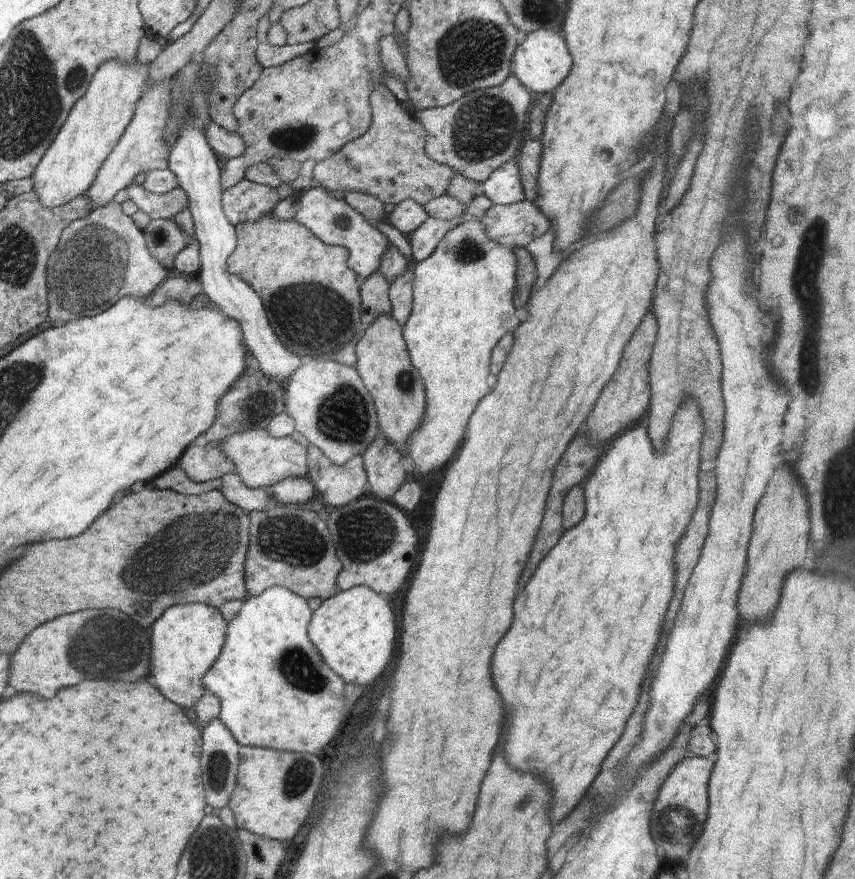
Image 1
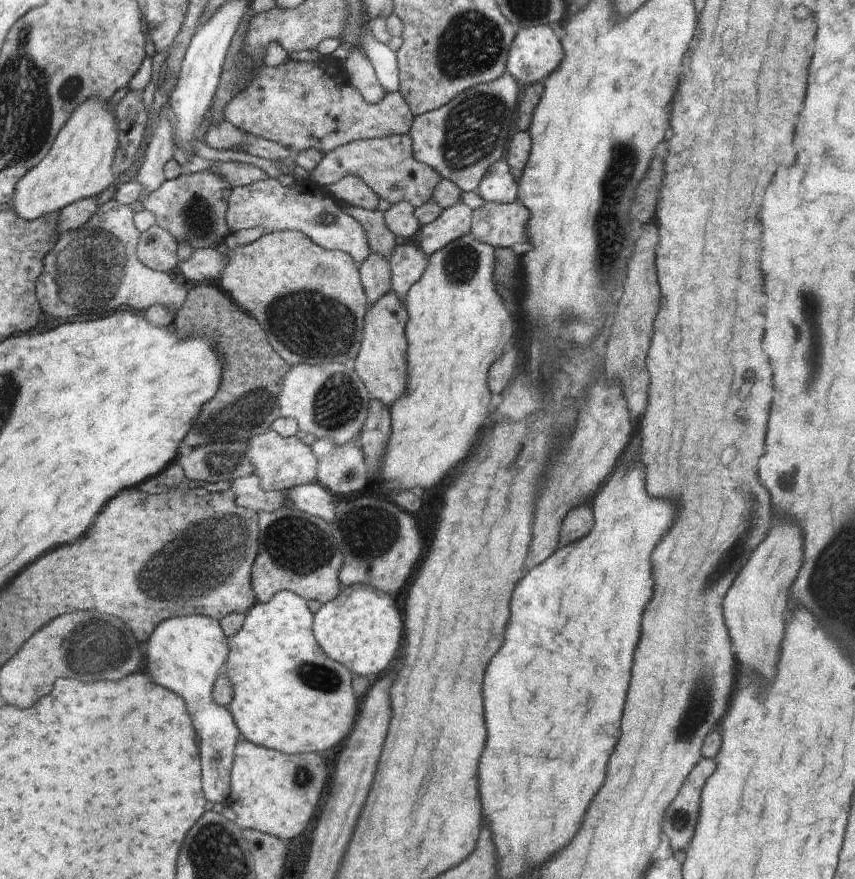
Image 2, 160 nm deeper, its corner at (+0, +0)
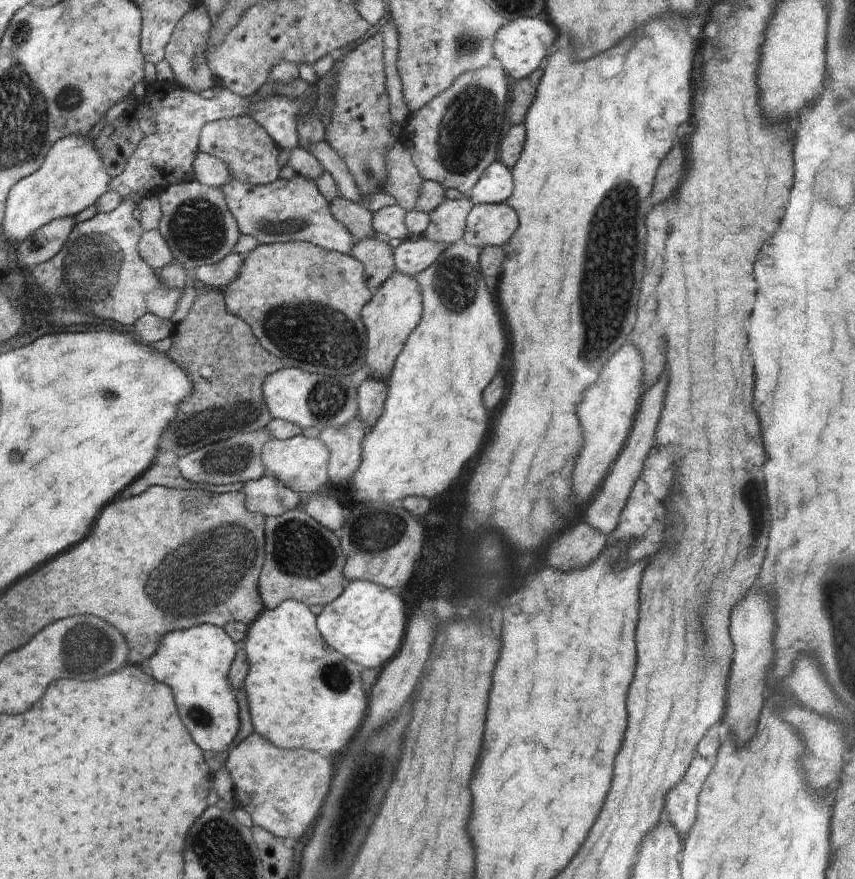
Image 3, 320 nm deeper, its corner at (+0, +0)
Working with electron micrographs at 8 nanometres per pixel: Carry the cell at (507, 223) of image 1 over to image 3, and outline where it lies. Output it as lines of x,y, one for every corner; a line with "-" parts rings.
476,203
469,212
464,236
466,244
500,247
509,242
518,228
517,212
506,203

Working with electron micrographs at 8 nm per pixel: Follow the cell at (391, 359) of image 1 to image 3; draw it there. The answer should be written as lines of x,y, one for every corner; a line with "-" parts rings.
400,271
393,272
390,278
372,292
373,298
361,312
368,332
367,366
365,368
368,376
374,375
386,379
386,376
392,374
393,367
405,348
407,339
421,322
423,294
417,278

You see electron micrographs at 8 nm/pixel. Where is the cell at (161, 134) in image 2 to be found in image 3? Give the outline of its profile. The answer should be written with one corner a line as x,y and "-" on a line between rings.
131,195
130,199
122,201
114,210
107,213
96,213
90,220
75,224
64,246
50,260
31,269
32,278
36,280
37,297
41,301
44,298
52,300
54,297
62,297
93,312
97,319
114,320
124,326
136,323
146,313
152,313
164,320
171,319
184,288
164,290
156,274
150,270
151,265
142,260
138,252
138,240
141,240
142,228
132,212
135,212
142,196
144,195

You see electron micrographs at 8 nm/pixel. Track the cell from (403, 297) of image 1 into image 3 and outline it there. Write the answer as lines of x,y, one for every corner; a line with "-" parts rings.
424,236
418,238
418,240
408,240
406,238
402,240
395,251
398,270
416,277
447,248
447,244
431,241

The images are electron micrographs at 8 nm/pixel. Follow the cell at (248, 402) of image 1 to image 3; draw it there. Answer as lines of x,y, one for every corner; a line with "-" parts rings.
203,290
194,299
192,310
175,326
174,337
174,343
165,356
177,363
189,376
193,383
193,391
177,406
178,416
174,416
176,420
172,420
170,428
166,428
162,436
162,446
158,448
160,452
174,452
180,458
197,451
200,447
216,444
229,435
261,431
272,422
273,418
261,392
261,384
284,364
282,360
266,352
264,345
253,335
253,329
246,321
229,312
222,290

